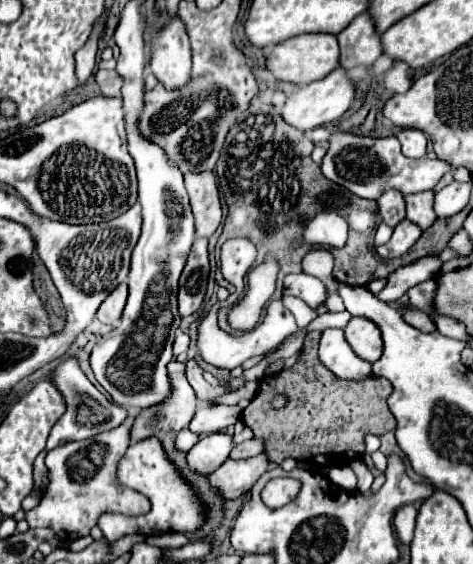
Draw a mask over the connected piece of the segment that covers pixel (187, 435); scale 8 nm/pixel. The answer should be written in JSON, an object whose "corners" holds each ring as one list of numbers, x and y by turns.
{"corners":[[185,427,181,433,177,433,175,445,177,445,181,451,189,451,197,441,199,441,199,435,193,433,189,427]]}

